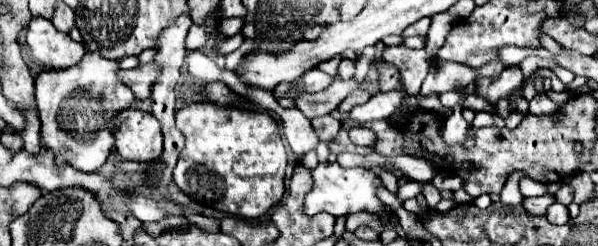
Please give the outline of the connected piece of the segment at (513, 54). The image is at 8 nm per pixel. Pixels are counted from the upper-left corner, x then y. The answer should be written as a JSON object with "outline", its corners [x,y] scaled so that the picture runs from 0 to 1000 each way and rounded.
{"outline":[[[841,195],[838,211],[834,211],[834,244],[838,252],[844,252],[844,260],[851,260],[851,268],[861,268],[861,260],[868,260],[878,228],[888,228],[888,203],[868,203],[868,195]]]}

